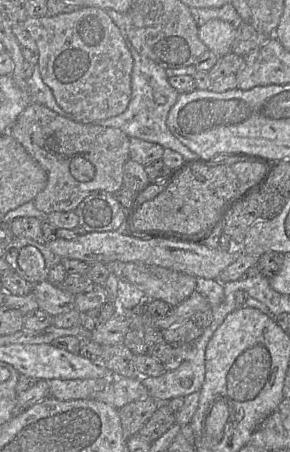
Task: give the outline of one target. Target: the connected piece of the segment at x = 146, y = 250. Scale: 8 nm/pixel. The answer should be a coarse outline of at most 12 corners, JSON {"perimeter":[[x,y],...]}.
{"perimeter":[[121,230],[45,244],[58,259],[143,262],[204,279],[243,253]]}

